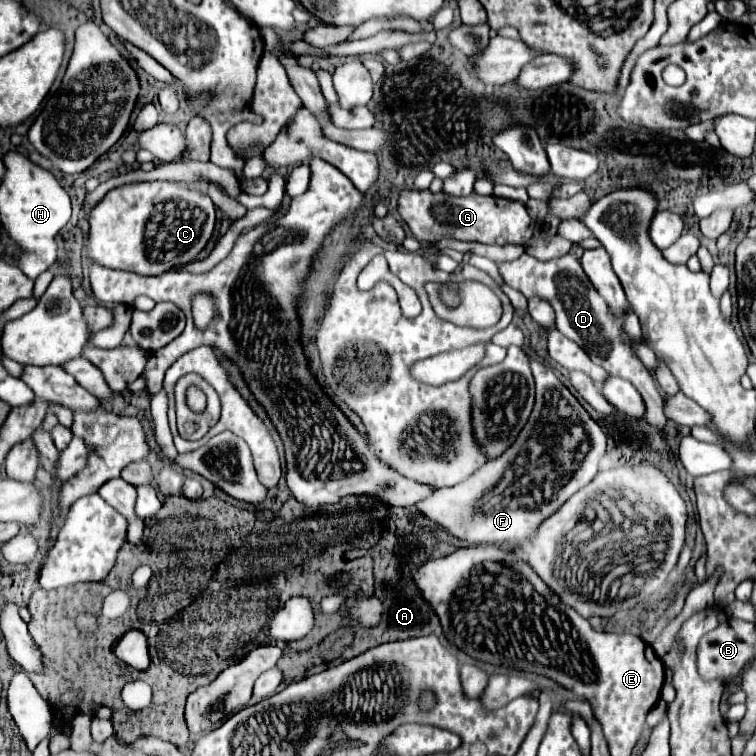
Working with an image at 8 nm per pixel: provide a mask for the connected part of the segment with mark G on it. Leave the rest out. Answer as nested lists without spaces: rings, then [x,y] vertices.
[[[402,190],[398,196],[398,214],[410,226],[420,242],[438,242],[442,238],[456,238],[480,244],[526,244],[534,232],[534,220],[528,216],[524,204],[514,200],[500,200],[496,196],[446,196],[426,190]]]

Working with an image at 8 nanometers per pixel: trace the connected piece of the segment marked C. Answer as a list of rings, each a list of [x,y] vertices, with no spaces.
[[[136,182],[110,190],[90,212],[88,258],[106,268],[158,276],[198,258],[216,222],[210,196],[176,182]]]

